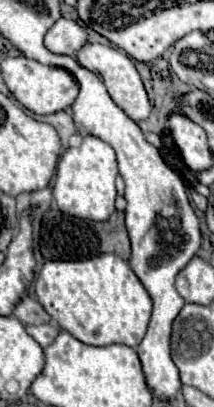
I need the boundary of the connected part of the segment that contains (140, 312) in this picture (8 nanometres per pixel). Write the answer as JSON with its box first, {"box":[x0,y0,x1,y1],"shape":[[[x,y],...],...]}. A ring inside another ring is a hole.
{"box":[34,254,152,348],"shape":[[[100,254],[90,260],[74,262],[48,260],[40,270],[34,290],[42,308],[60,328],[84,344],[126,344],[134,348],[146,334],[152,310],[150,296],[128,262],[116,254]]]}

